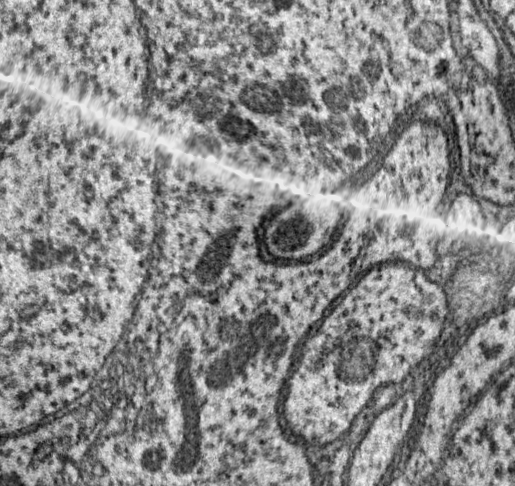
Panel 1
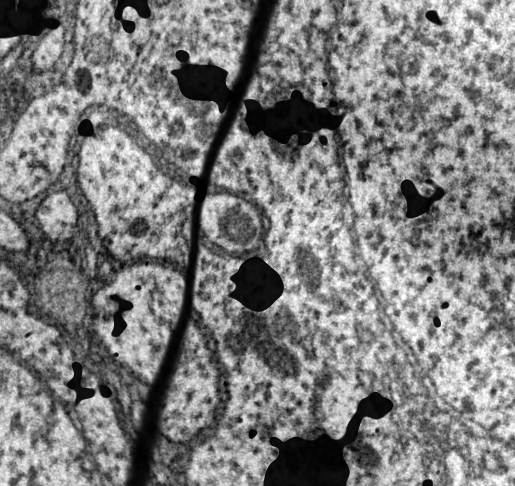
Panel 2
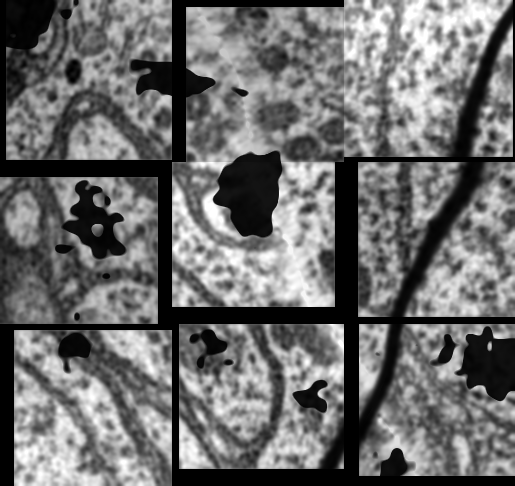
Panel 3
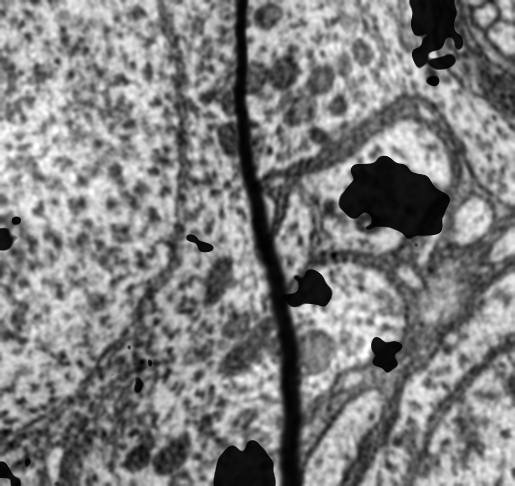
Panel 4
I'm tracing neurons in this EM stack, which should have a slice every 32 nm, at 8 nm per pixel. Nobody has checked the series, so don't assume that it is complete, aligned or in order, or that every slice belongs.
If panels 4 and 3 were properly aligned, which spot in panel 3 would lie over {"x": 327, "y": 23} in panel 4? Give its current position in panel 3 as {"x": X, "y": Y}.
{"x": 199, "y": 46}

